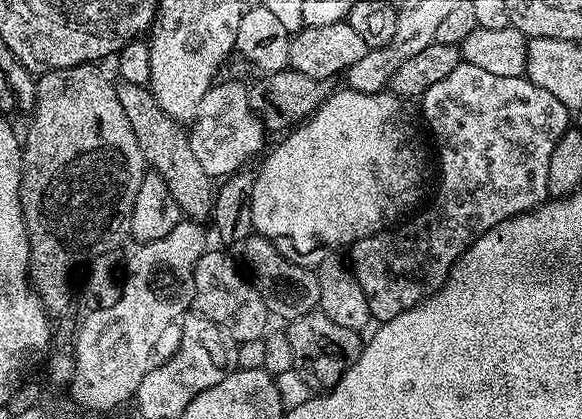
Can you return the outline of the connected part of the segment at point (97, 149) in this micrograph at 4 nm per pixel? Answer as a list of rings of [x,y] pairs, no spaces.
[[[96,63],[76,64],[70,68],[60,68],[50,72],[42,72],[36,77],[37,105],[31,113],[33,121],[29,124],[29,133],[23,136],[23,151],[21,154],[21,209],[29,235],[29,278],[45,305],[46,312],[56,314],[61,312],[69,304],[69,275],[73,268],[88,265],[90,260],[102,256],[108,252],[117,252],[120,244],[130,239],[131,214],[135,214],[135,198],[139,195],[139,186],[143,186],[143,178],[147,171],[147,165],[143,158],[143,150],[139,150],[139,142],[135,138],[135,130],[131,130],[131,122],[127,122],[127,114],[123,111],[123,105],[119,103],[117,84],[109,81],[100,72]]]

